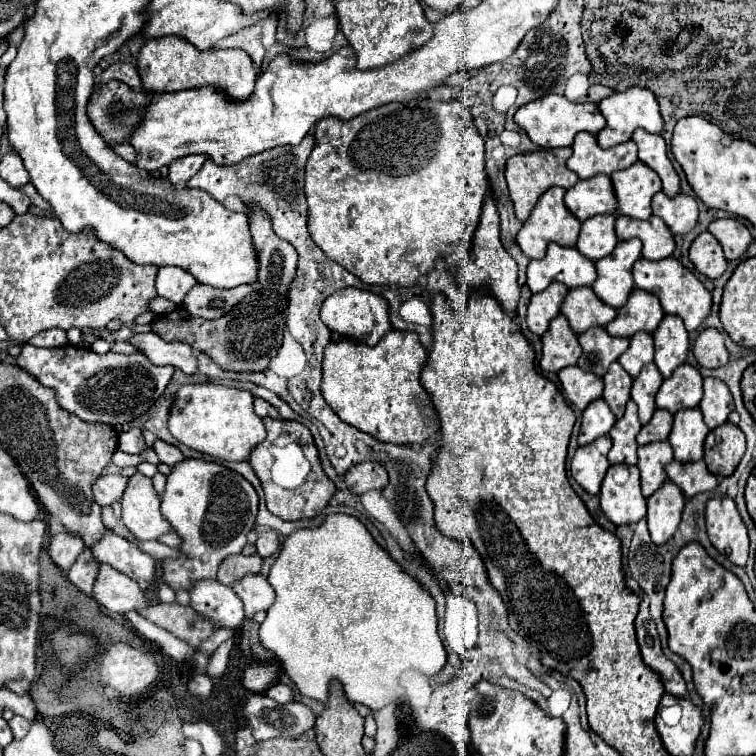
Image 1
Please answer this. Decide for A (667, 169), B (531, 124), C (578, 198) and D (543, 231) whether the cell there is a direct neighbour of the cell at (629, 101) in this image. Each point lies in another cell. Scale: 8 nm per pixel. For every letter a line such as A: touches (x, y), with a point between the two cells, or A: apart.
A: touches (644, 130)
B: touches (603, 117)
C: apart
D: apart

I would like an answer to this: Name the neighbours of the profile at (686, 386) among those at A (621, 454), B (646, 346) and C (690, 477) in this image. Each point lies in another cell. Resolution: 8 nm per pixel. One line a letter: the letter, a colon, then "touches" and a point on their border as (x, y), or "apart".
A: apart
B: apart
C: apart

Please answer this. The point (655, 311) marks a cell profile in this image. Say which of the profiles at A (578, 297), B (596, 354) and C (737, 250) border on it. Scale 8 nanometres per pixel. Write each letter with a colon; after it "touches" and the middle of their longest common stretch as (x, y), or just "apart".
A: touches (611, 320)
B: touches (614, 336)
C: apart

